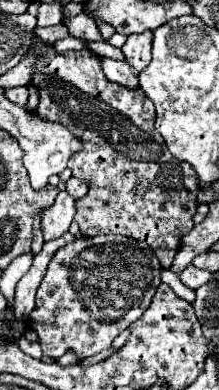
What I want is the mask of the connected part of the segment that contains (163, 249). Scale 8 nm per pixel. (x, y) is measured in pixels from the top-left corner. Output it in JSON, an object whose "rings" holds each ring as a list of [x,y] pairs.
{"rings":[[[35,39],[33,47],[41,49],[45,55],[39,59],[33,77],[33,83],[39,85],[41,97],[35,109],[37,117],[69,127],[69,131],[73,131],[83,143],[81,155],[69,159],[69,169],[73,171],[73,175],[91,181],[89,193],[77,201],[75,221],[79,223],[81,233],[85,237],[115,233],[143,241],[155,251],[161,265],[169,269],[181,237],[187,235],[195,225],[193,215],[197,213],[197,201],[193,199],[193,195],[197,193],[199,183],[197,175],[193,175],[193,169],[187,163],[181,163],[179,159],[173,159],[173,155],[169,155],[161,135],[155,129],[153,101],[149,101],[149,97],[141,89],[129,91],[117,83],[111,83],[101,69],[99,57],[87,49],[57,55],[53,45],[41,43],[39,39]]]}

